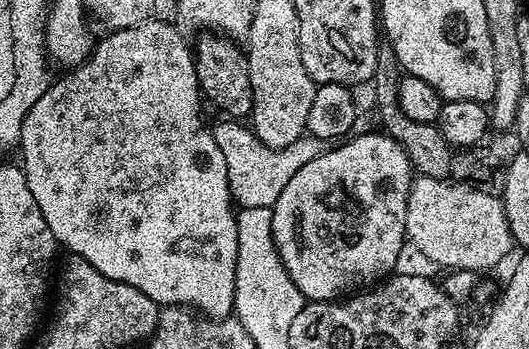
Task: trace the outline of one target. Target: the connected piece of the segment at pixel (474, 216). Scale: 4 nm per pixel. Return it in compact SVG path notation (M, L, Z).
M416 177L407 201L407 238L448 271L491 270L513 247L502 197L442 178Z

